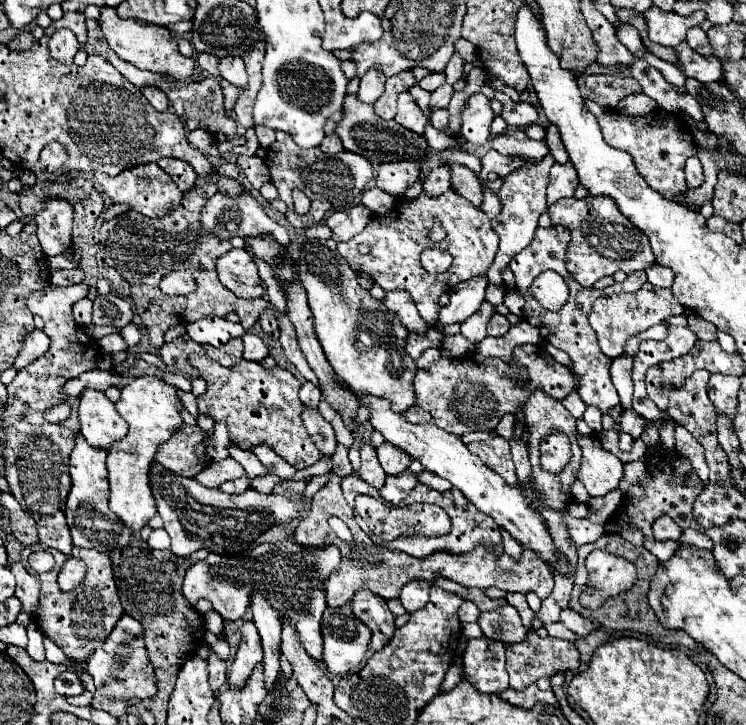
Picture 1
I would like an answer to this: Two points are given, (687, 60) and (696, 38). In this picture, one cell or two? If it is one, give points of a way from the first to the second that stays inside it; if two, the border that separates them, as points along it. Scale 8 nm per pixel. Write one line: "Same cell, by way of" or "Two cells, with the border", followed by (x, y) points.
Two cells, with the border (685, 41), (695, 53), (700, 54), (704, 58), (716, 56)

